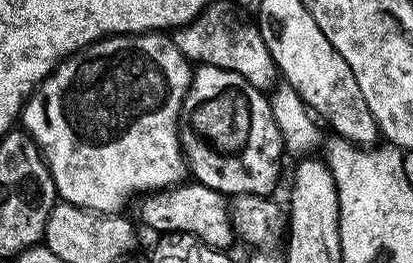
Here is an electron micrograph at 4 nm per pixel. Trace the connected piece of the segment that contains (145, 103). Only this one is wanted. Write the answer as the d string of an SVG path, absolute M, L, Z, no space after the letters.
M145 33L142 35L109 35L106 39L100 39L75 51L67 59L63 59L48 76L41 81L39 87L32 92L22 112L22 127L31 135L44 154L44 160L48 162L50 173L54 177L56 194L63 202L73 203L76 207L85 207L88 211L97 213L120 213L124 206L137 197L143 197L154 191L166 191L176 184L185 182L189 174L188 164L184 158L184 150L180 148L180 110L182 101L188 92L188 86L192 80L193 64L174 45L171 37L164 33Z

